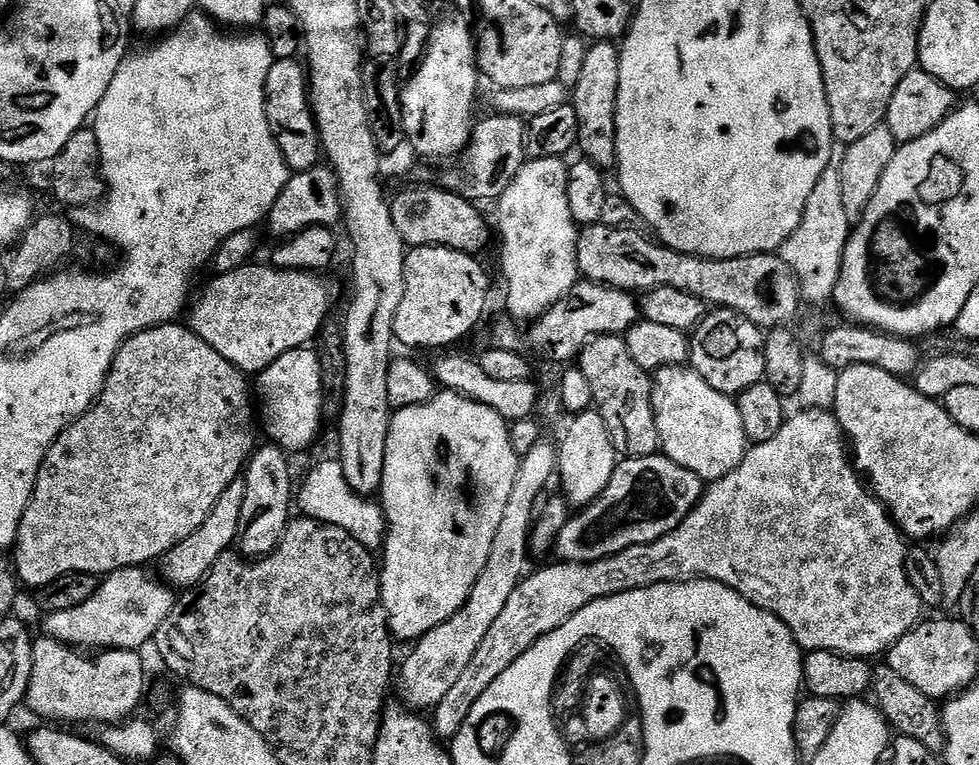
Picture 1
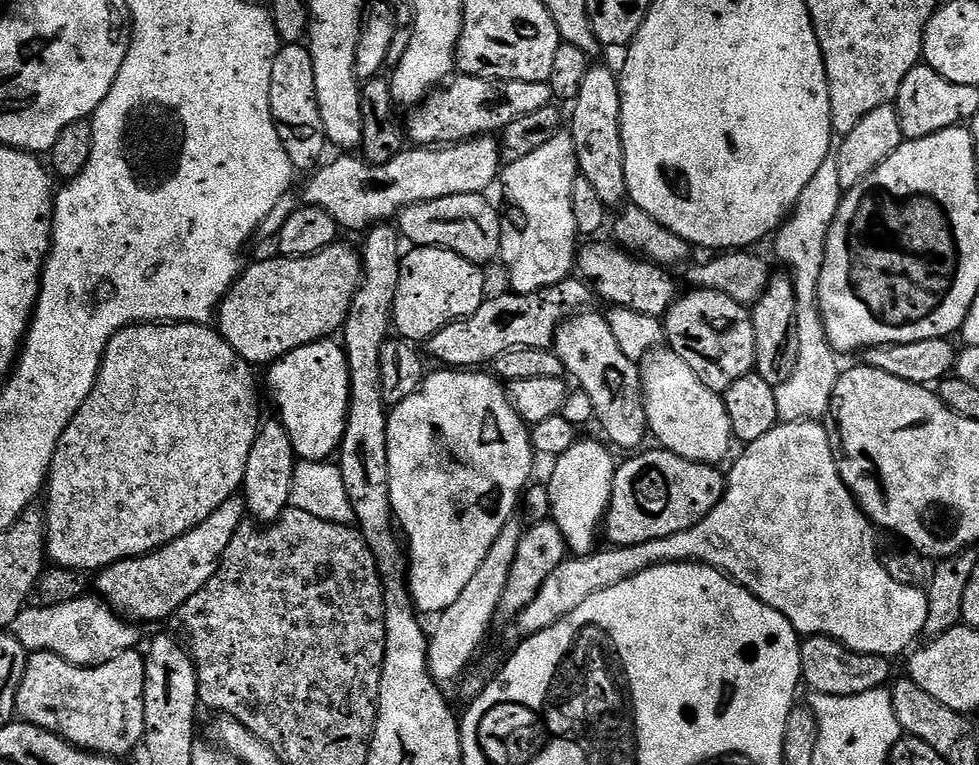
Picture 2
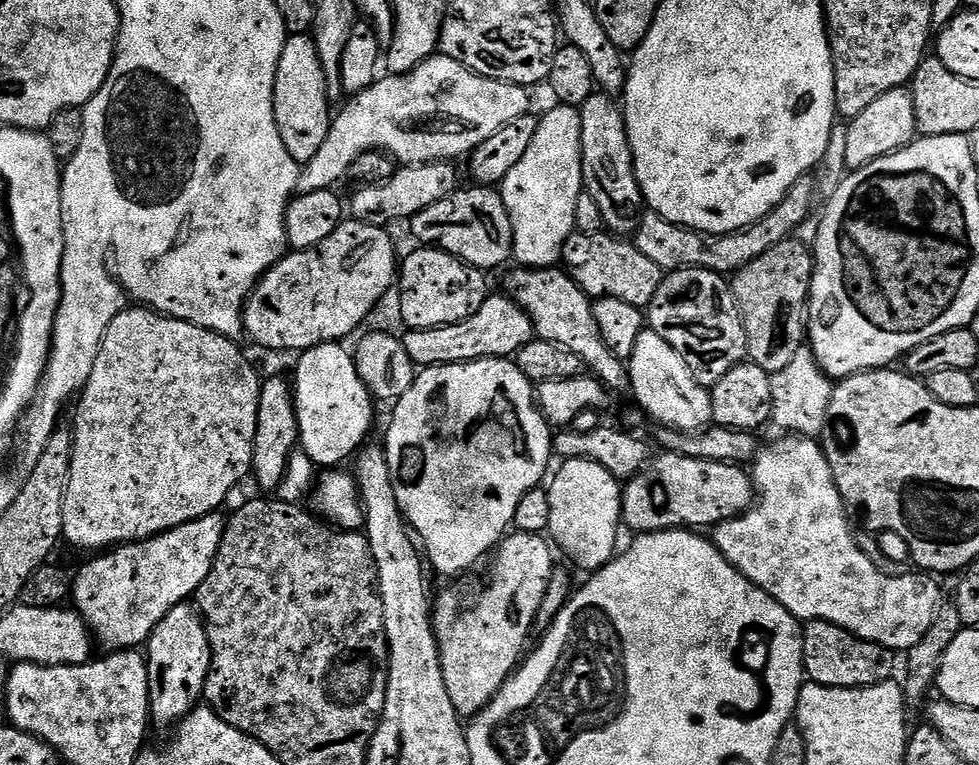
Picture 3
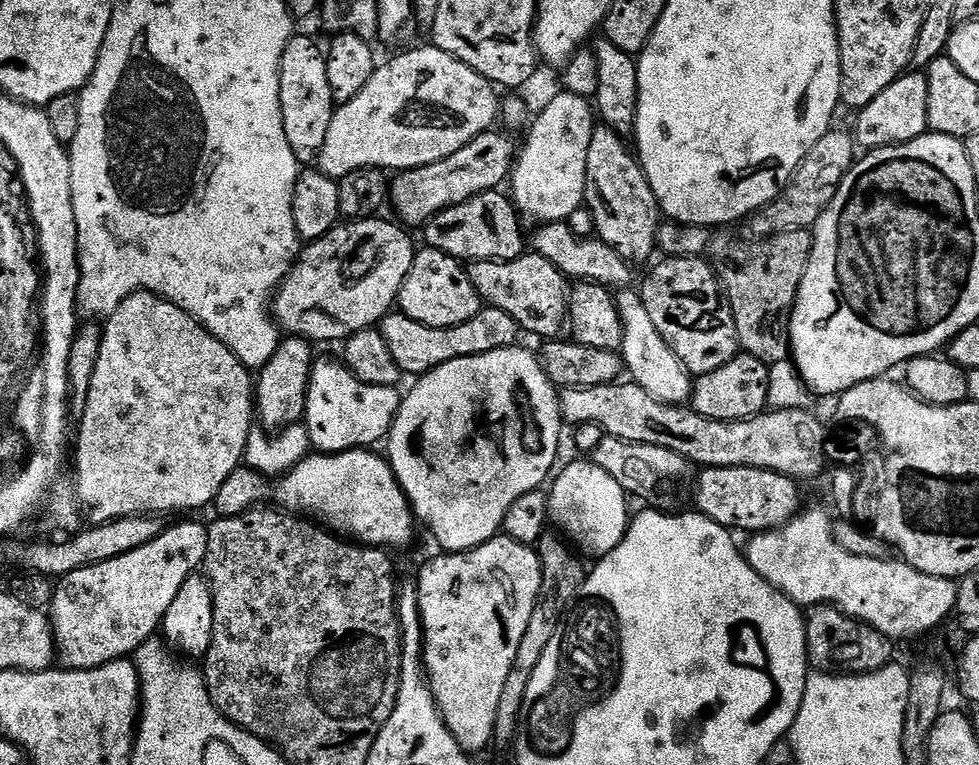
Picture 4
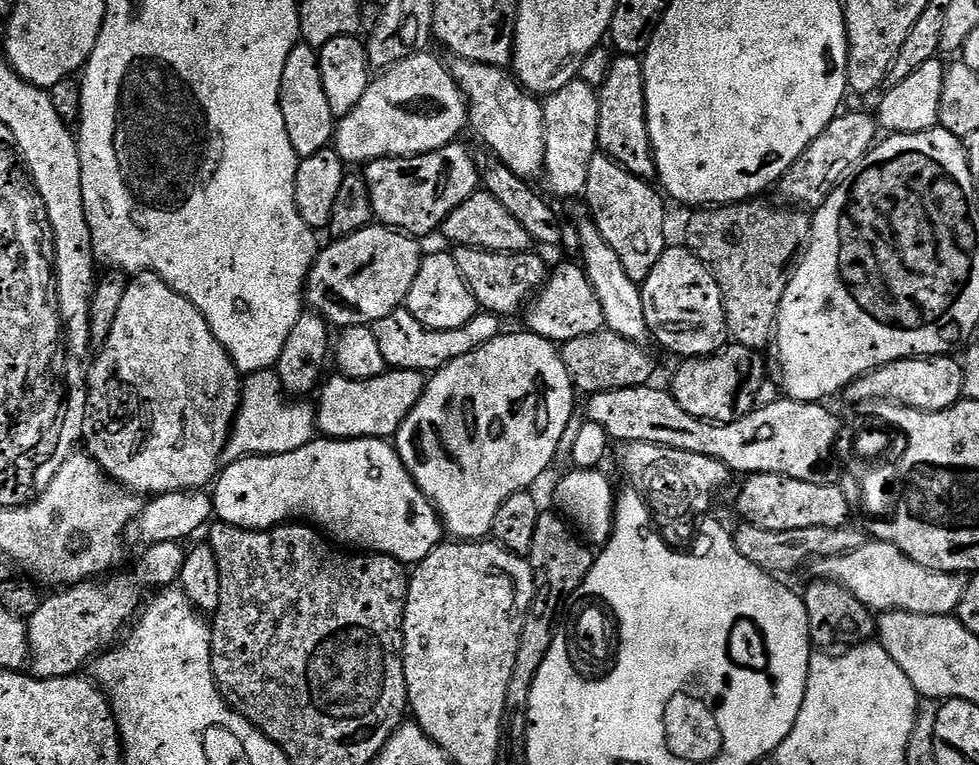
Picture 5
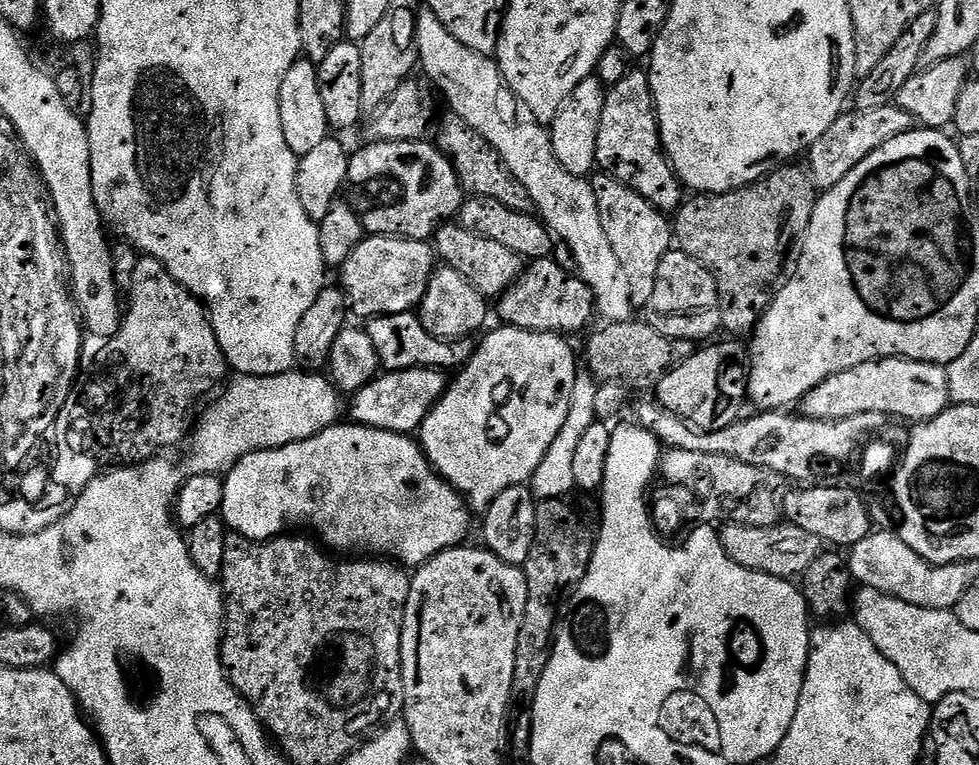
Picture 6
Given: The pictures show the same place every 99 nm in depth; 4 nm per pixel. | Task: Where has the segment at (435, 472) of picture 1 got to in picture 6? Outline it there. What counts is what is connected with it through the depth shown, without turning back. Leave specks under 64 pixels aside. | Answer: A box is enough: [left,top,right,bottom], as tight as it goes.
[418,326,578,514]

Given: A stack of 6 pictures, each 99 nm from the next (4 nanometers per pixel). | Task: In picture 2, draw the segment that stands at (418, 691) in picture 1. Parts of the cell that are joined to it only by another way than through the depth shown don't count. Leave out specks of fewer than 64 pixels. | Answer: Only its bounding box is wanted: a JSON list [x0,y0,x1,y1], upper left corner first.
[428,519,525,686]

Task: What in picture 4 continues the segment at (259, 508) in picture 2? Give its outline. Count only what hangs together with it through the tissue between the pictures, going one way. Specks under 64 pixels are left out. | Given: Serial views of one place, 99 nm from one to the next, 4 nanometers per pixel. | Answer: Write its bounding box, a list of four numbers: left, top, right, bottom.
[254,336,314,434]

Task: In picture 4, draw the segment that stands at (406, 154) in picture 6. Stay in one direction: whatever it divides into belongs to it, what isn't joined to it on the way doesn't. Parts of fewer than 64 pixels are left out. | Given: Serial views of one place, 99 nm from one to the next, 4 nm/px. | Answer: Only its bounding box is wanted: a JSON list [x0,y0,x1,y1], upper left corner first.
[390,130,518,229]

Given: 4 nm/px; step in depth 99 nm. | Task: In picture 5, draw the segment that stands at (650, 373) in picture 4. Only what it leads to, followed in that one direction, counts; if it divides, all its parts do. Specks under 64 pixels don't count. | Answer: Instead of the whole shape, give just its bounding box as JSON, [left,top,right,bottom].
[579,219,650,341]

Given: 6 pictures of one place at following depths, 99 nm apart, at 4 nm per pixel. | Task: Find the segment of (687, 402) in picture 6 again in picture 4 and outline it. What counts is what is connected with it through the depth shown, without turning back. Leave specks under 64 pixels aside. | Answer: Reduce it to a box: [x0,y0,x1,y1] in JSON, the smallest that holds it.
[691,354,769,420]

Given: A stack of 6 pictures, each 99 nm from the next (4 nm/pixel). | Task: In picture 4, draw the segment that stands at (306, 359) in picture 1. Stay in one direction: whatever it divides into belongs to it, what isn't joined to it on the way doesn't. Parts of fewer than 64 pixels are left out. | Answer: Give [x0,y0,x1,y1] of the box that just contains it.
[304,357,402,455]

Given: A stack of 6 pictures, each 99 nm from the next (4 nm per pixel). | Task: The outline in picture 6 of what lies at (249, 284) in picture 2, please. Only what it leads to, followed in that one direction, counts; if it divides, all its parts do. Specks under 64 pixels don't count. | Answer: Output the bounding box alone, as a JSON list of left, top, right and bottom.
[338,235,438,318]

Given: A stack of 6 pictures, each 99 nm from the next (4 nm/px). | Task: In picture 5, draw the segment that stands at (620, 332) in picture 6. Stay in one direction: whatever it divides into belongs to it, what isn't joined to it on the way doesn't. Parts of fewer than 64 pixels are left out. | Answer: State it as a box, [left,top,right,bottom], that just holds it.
[560,330,652,393]

